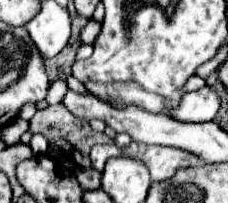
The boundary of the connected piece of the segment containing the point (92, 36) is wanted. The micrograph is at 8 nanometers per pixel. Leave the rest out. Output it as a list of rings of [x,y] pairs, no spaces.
[[[91,17],[89,23],[81,29],[81,41],[83,41],[85,45],[93,45],[95,39],[99,37],[99,33],[101,33],[101,27],[103,27],[103,25]]]

